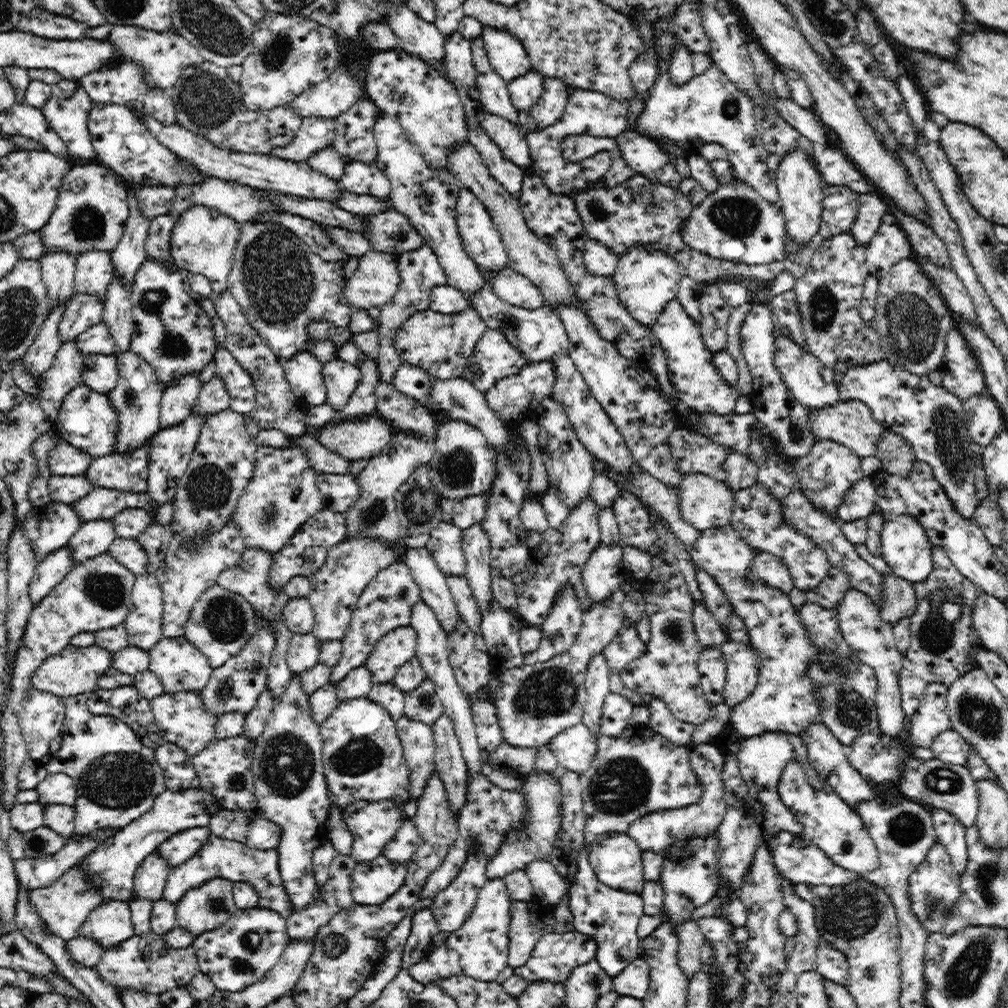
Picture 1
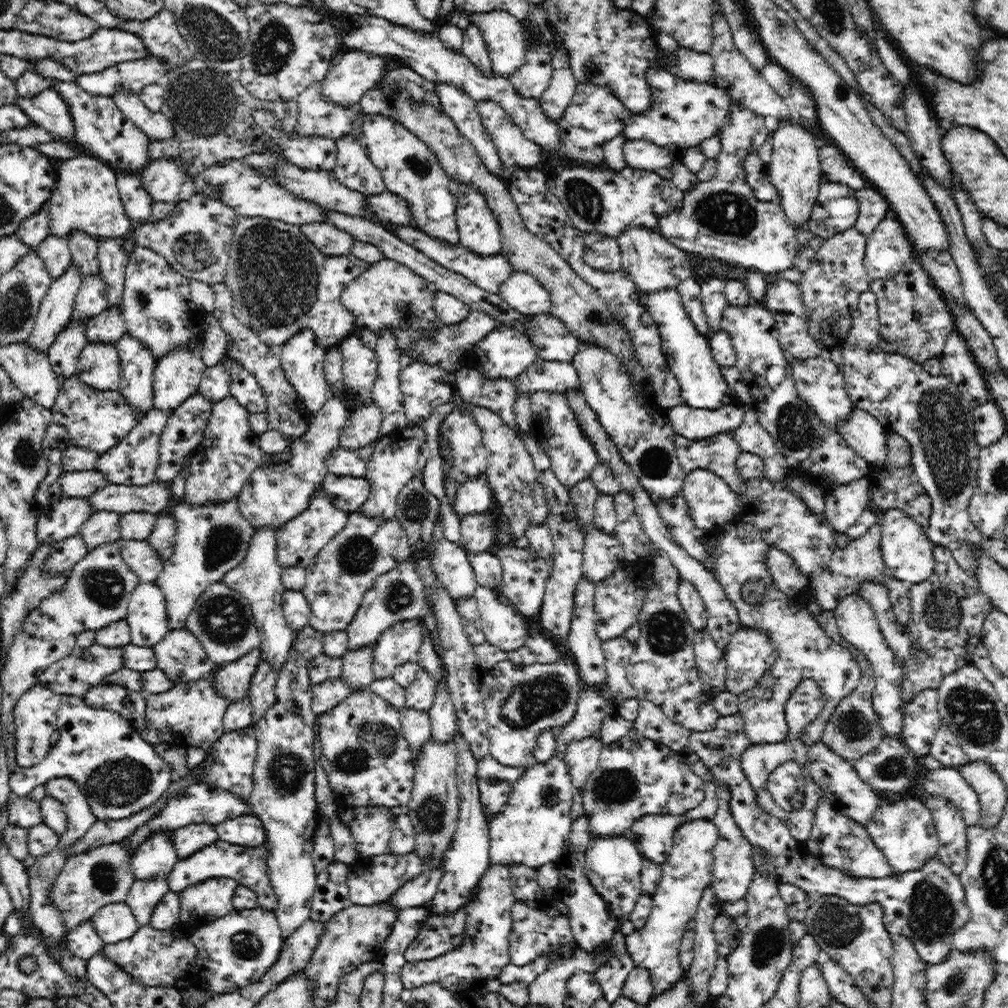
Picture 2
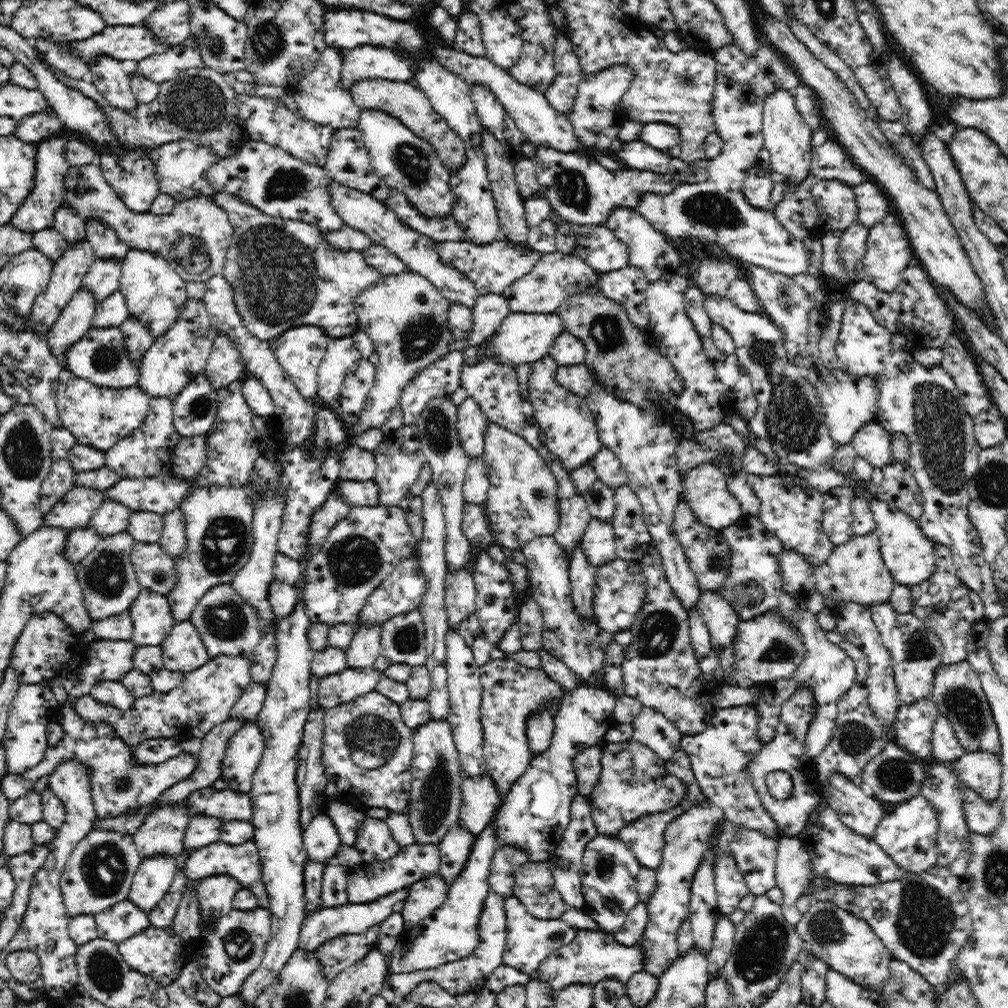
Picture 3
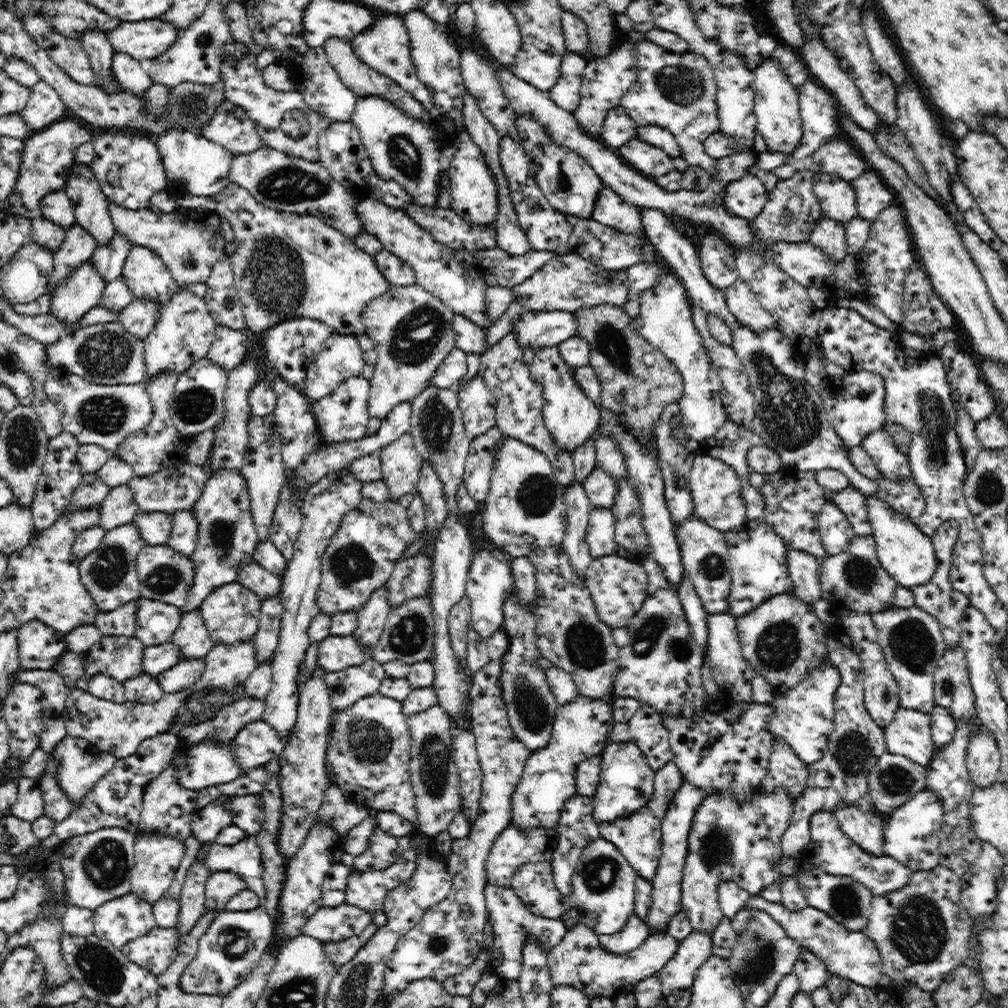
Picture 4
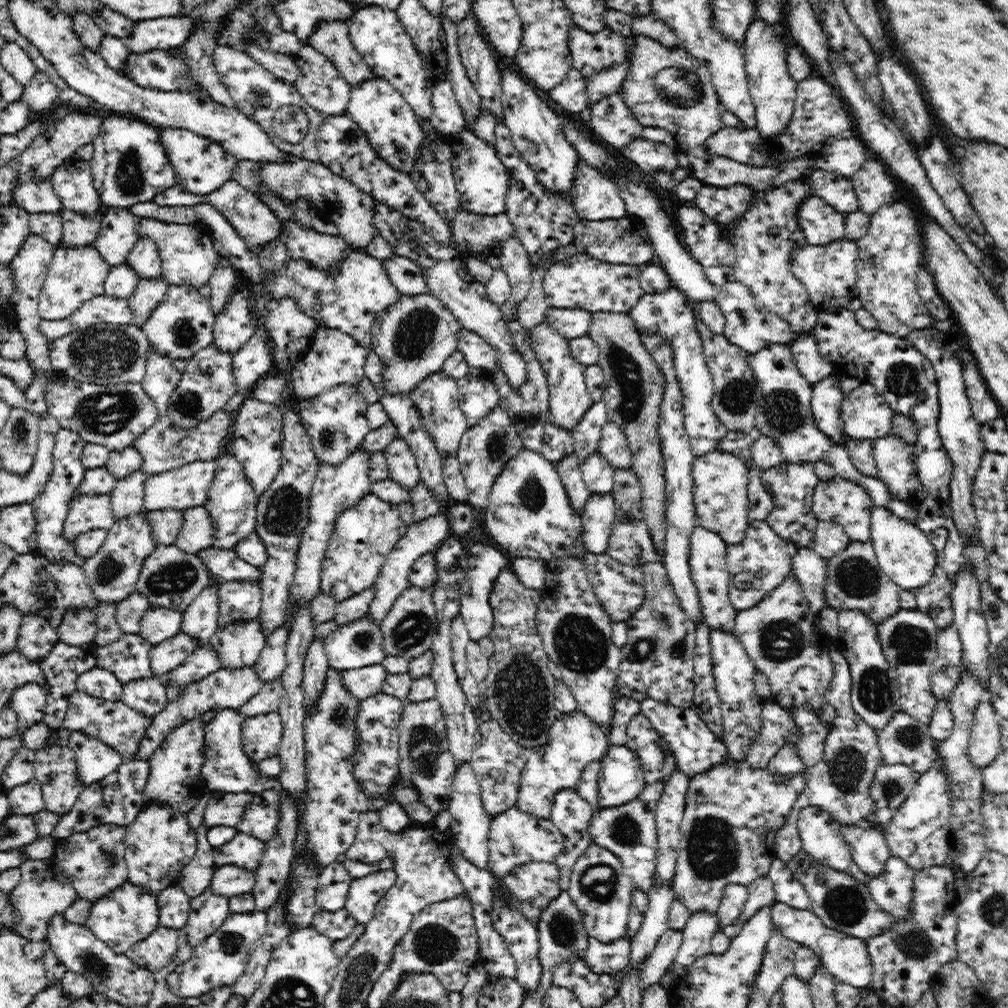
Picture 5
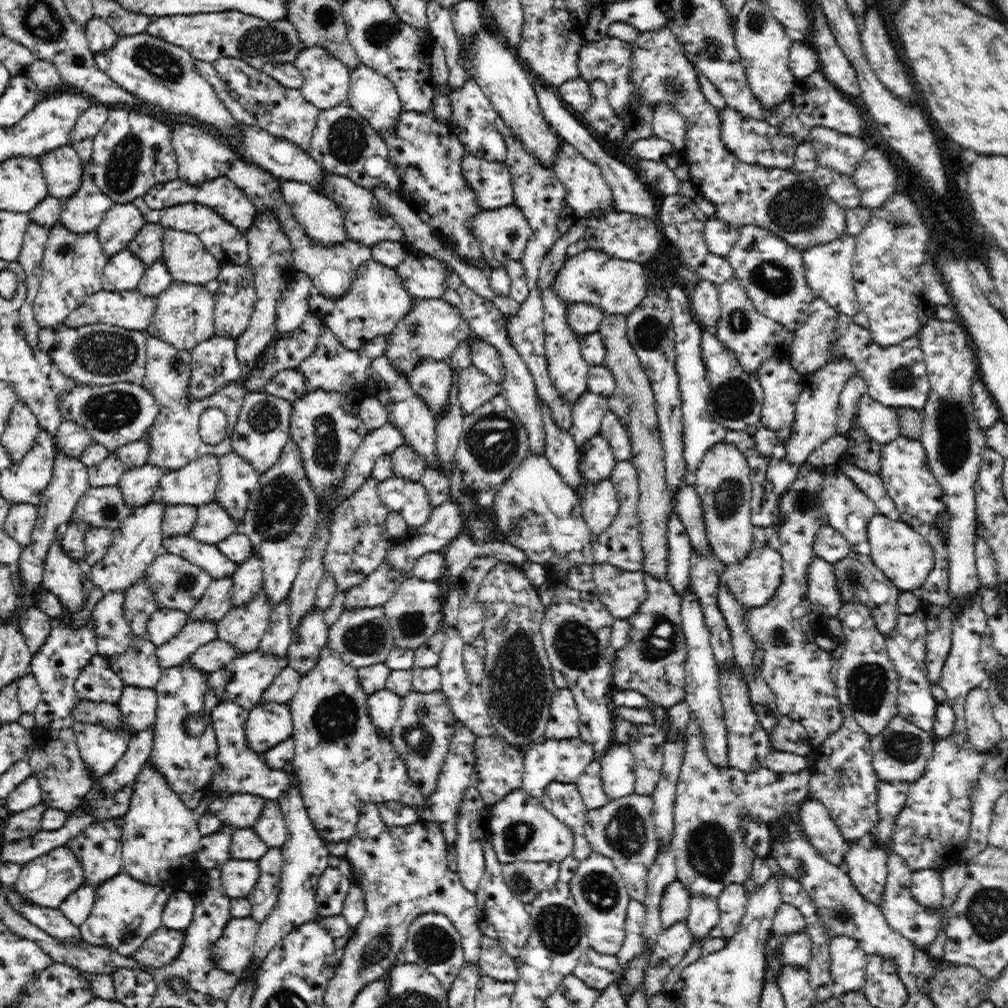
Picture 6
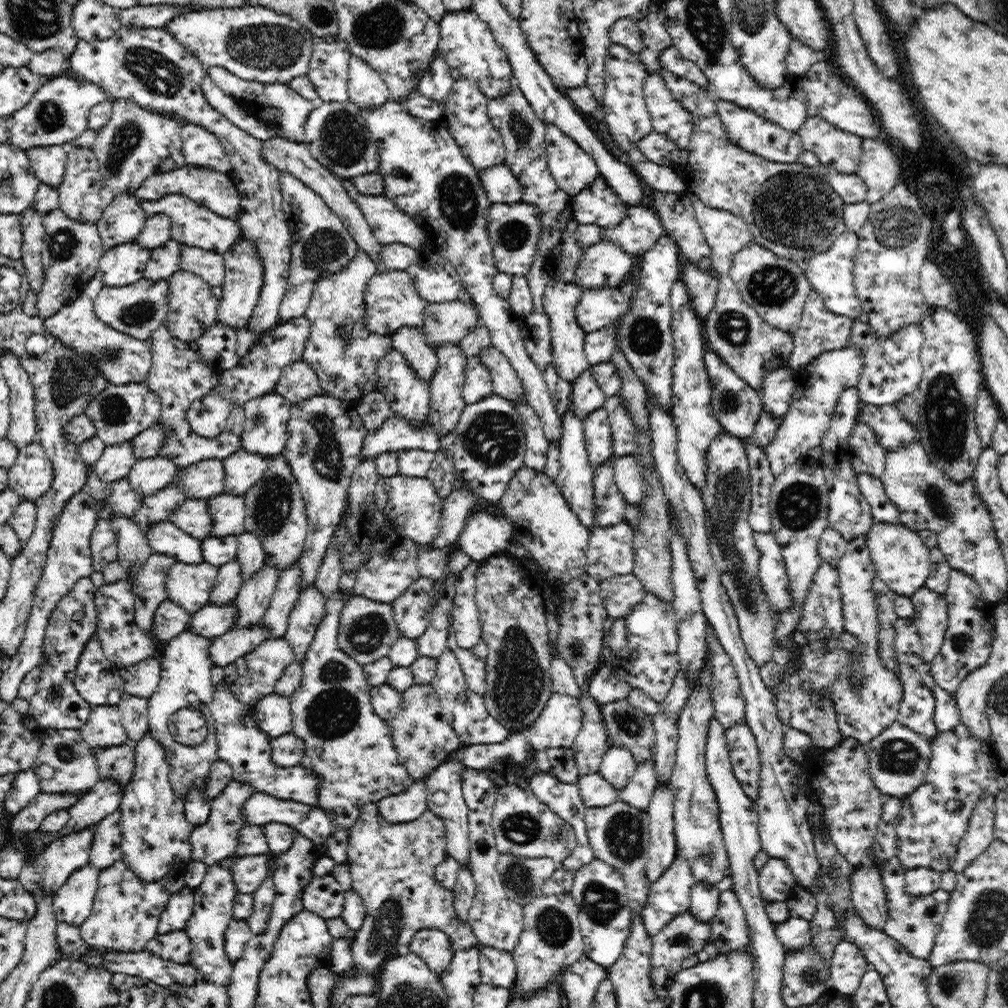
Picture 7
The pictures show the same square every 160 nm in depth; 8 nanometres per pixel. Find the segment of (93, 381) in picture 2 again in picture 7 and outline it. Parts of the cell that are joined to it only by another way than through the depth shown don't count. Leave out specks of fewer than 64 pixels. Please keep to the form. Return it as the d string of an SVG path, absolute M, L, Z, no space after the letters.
M95 276L90 278L82 293L73 302L62 306L54 316L44 319L45 327L65 346L71 346L77 354L85 354L94 360L110 384L146 382L152 366L151 342L149 339L138 340L136 337L125 335L98 320L94 304L102 288L103 285Z

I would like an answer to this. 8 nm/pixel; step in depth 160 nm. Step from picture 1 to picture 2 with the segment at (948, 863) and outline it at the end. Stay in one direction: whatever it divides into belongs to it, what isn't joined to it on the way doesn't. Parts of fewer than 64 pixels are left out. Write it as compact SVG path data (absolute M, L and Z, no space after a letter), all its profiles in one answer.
M737 713L718 718L712 730L693 732L686 751L693 752L702 760L714 776L717 788L724 785L730 791L730 815L748 842L771 856L778 882L797 886L806 893L807 898L817 895L820 900L826 900L828 896L836 895L856 906L878 903L882 907L884 927L893 939L908 938L926 966L943 963L953 949L953 936L968 924L971 917L959 875L954 874L936 856L915 871L877 879L856 878L822 865L810 852L804 850L803 841L790 835L788 827L779 818L768 814L757 803L756 791L748 783L741 768L741 756L751 744L745 733L744 717Z

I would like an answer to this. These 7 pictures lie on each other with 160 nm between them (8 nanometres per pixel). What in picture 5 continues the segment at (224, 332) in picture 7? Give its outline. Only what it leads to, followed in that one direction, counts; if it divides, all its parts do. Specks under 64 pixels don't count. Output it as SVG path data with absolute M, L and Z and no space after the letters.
M213 344L204 346L188 360L185 374L169 398L167 415L182 428L195 428L200 420L212 418L216 410L222 410L237 392L233 375L233 353L222 352Z

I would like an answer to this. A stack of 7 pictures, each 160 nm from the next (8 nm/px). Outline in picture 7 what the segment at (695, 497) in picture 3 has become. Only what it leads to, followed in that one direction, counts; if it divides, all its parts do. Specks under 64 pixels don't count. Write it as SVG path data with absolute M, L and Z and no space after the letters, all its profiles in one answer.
M724 431L713 439L707 450L706 484L701 488L705 504L707 536L716 540L726 570L720 573L720 583L734 607L740 639L750 659L760 670L770 663L777 648L778 610L770 604L759 581L760 551L755 545L755 532L748 522L751 504L749 460L745 442Z

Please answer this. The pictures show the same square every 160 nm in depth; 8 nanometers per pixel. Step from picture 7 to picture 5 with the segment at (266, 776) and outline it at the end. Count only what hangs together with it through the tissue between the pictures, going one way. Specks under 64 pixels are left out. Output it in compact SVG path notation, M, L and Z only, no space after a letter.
M225 709L216 713L216 716L205 724L206 764L200 774L209 788L209 793L220 791L257 795L267 790L278 790L278 780L260 773L257 764L244 752L241 738L245 717L240 715L240 710Z

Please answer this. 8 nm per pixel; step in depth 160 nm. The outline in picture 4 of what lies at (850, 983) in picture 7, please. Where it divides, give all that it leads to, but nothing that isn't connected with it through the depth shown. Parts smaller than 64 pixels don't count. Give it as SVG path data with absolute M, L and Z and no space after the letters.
M751 896L746 903L746 907L750 907L752 910L755 909L766 912L772 919L779 922L791 939L798 941L804 950L813 952L818 958L821 958L822 961L824 961L824 965L826 965L826 970L832 975L851 980L856 984L867 987L876 987L882 982L882 963L880 960L880 953L878 953L874 941L868 938L864 933L849 932L844 929L844 926L841 926L840 924L837 924L835 920L832 920L828 914L810 905L798 911L792 911L791 909L787 909L781 902L768 902L760 897Z

